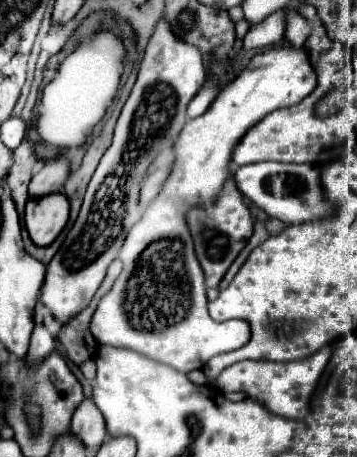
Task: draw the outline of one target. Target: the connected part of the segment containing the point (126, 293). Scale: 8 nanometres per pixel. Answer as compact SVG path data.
M274 45L254 55L204 115L184 125L174 143L170 175L158 197L144 209L142 219L130 229L118 255L124 269L92 317L90 327L98 343L130 347L180 373L190 373L202 369L210 357L240 349L250 341L250 325L246 321L216 323L208 317L206 285L186 215L190 209L210 207L218 201L230 177L234 147L244 133L262 121L264 115L300 103L314 87L316 73L310 65L310 55L302 47Z

